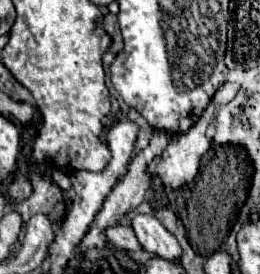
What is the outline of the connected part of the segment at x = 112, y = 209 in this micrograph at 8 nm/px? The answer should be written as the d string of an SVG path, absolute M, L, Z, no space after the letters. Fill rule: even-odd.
M157 129L153 131L149 145L133 157L133 161L129 163L129 171L127 171L127 175L125 175L125 177L121 177L121 179L117 181L117 185L113 187L113 191L111 191L111 193L109 193L109 197L105 199L103 209L99 211L99 215L95 217L95 223L91 225L91 229L89 229L89 233L85 235L83 243L79 245L81 253L85 253L89 247L101 247L101 245L105 245L103 229L105 229L105 227L109 227L109 225L119 223L119 219L121 219L125 213L129 213L131 209L135 209L135 207L145 199L147 191L149 191L149 189L151 189L151 185L153 185L153 175L149 175L149 173L147 173L147 165L149 165L157 155L161 155L161 151L167 147L167 143L169 143L169 139L171 139L171 137L173 137L173 133L157 131Z

